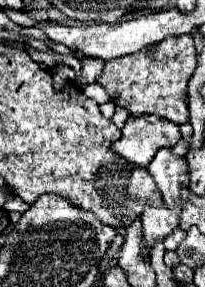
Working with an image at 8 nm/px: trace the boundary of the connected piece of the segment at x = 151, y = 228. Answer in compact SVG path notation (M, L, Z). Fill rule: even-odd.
M147 208L143 212L143 250L141 256L145 262L151 260L151 250L157 242L163 242L173 230L179 226L179 212L181 210L167 210L167 208Z

